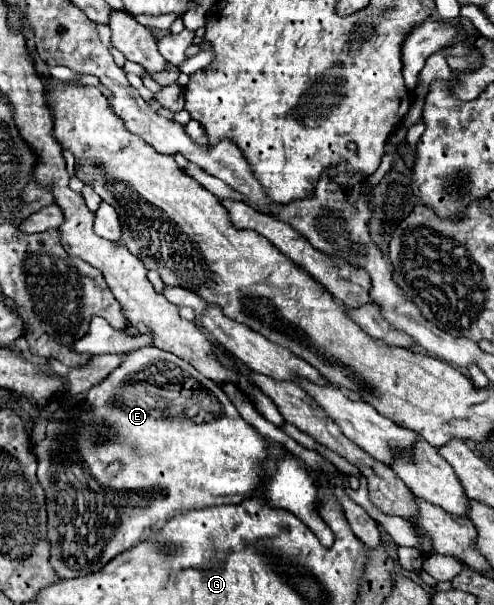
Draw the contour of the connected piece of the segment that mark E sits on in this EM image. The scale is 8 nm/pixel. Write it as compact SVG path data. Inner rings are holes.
M155 346L133 350L111 376L89 390L85 402L91 410L81 410L77 420L51 418L47 438L37 442L33 450L39 458L37 478L47 494L51 566L59 576L83 576L87 566L105 566L111 558L145 538L149 530L165 526L177 514L195 508L241 504L255 494L273 508L289 510L313 530L323 546L333 546L335 536L319 518L317 482L307 466L299 458L285 454L275 462L275 472L267 474L263 470L263 462L269 456L267 440L239 416L225 392L189 362Z

